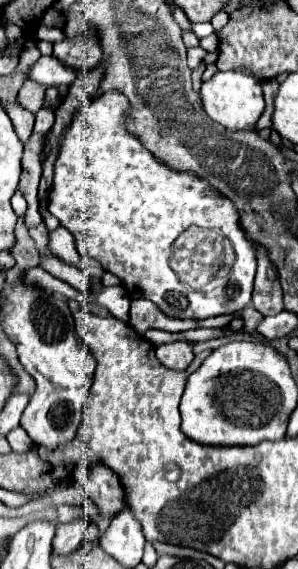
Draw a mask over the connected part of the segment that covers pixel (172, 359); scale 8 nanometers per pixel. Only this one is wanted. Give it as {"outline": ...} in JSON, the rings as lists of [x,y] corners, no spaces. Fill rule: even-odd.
{"outline":[[[172,342],[156,348],[156,358],[172,370],[184,370],[194,359],[192,345],[187,342]]]}

